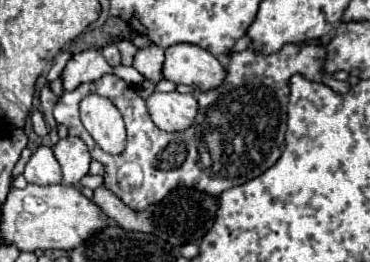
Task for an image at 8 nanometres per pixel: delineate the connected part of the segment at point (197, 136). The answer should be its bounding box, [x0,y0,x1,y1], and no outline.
[53,44,349,210]

